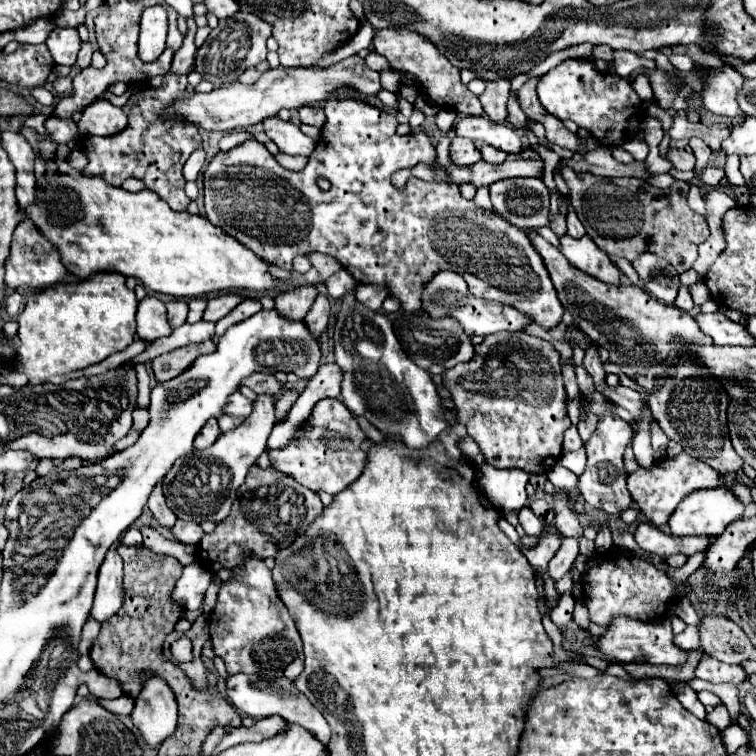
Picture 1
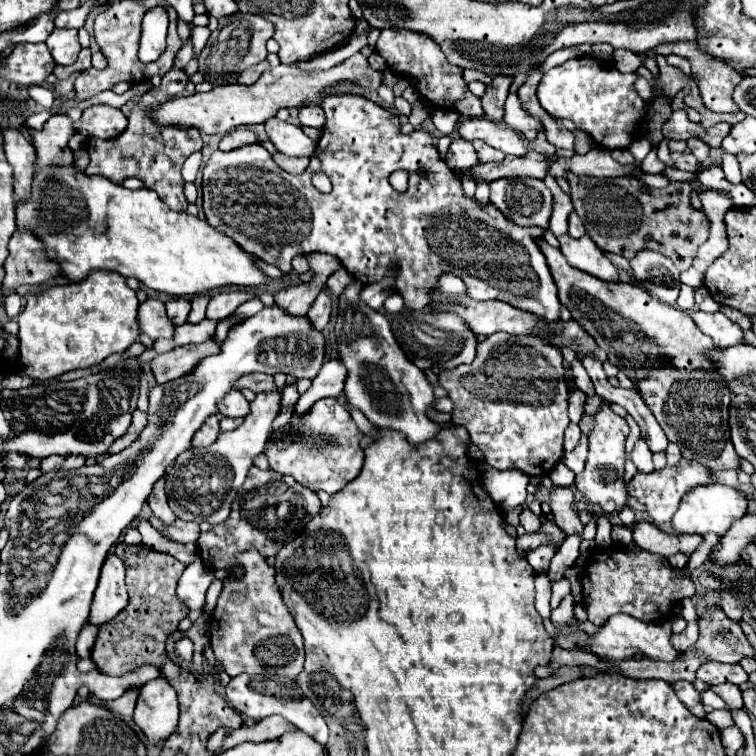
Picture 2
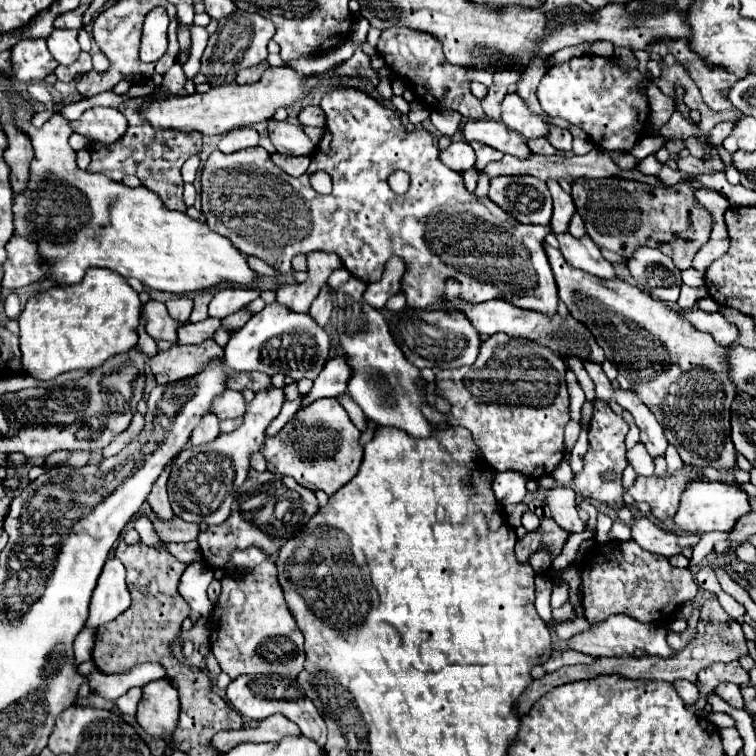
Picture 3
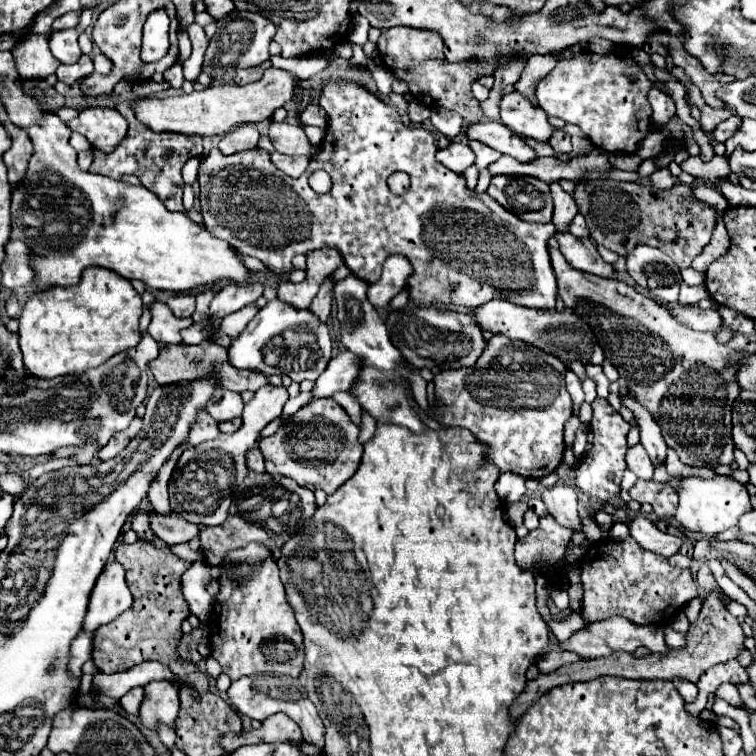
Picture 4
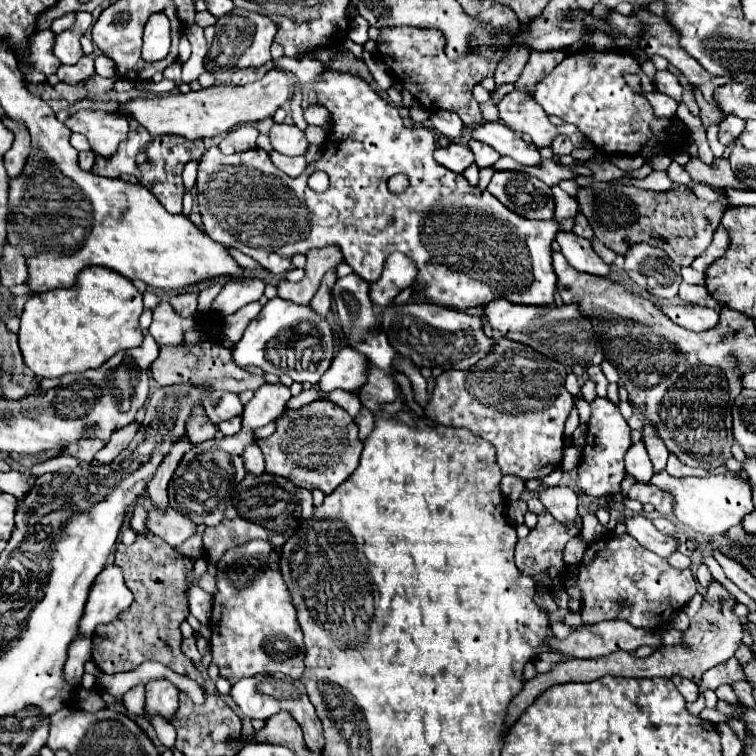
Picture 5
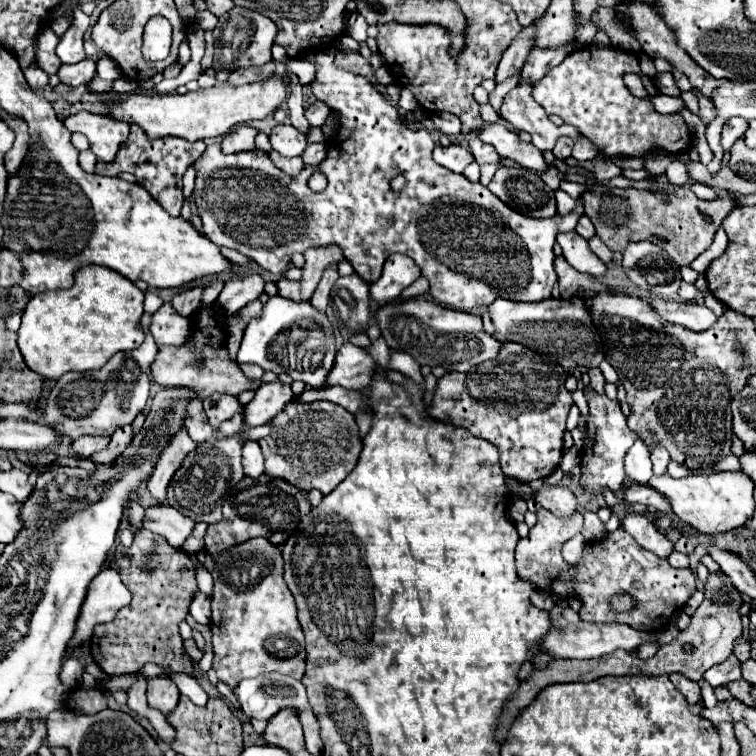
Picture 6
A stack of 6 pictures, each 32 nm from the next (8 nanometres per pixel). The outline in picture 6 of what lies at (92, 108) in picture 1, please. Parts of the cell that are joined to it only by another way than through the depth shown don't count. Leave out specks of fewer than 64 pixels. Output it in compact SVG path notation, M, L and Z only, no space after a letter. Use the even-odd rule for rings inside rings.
M78 112L64 120L70 132L82 132L88 142L90 150L106 162L112 162L116 156L120 144L128 138L128 124L122 120L108 120L104 114L92 114L92 112Z

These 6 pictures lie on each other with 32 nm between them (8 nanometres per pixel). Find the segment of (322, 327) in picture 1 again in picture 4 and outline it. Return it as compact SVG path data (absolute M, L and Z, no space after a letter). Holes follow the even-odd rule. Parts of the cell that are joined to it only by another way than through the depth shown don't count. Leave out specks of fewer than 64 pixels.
M326 278L324 284L320 286L320 292L312 300L310 312L316 314L320 322L326 322L330 316L330 310L332 310L332 282L330 282L330 278Z

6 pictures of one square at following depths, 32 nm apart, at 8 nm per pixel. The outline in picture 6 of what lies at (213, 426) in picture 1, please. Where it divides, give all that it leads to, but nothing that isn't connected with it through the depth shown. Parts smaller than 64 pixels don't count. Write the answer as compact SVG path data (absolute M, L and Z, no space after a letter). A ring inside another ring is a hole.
M195 398L188 405L188 416L184 425L194 442L206 442L208 438L214 436L214 428L208 424L202 400L199 398Z

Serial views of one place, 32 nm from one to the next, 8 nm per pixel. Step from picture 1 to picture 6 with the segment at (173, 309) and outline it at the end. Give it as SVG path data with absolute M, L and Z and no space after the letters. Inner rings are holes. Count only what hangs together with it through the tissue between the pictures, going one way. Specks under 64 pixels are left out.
M202 288L184 290L184 292L176 294L170 302L180 316L194 316L198 306L200 306L200 294L202 294Z

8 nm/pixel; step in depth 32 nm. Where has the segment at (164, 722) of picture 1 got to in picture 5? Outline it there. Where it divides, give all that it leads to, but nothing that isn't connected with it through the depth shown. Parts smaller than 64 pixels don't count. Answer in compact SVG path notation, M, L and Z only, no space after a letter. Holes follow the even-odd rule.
M152 680L146 684L146 706L144 718L152 722L152 716L162 716L166 722L172 722L172 716L178 708L180 690L168 680Z

